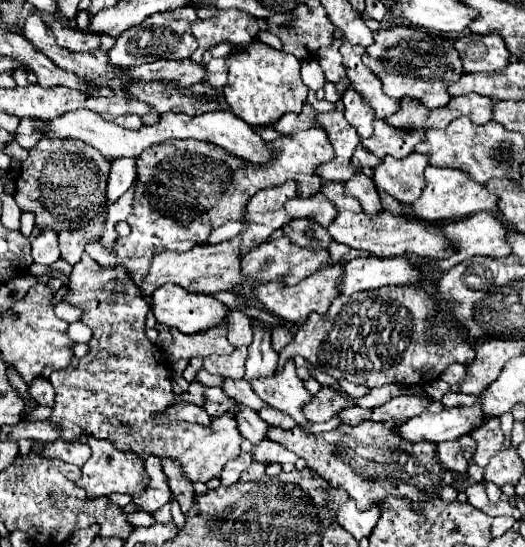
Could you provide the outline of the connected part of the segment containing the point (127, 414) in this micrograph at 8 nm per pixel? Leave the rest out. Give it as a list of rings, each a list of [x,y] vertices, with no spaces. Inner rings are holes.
[[[83,254],[81,260],[73,266],[73,272],[69,276],[69,292],[63,300],[69,302],[71,306],[81,308],[83,312],[81,322],[91,328],[93,336],[87,342],[89,352],[79,360],[77,368],[57,370],[49,376],[49,382],[55,388],[55,404],[53,404],[53,414],[49,422],[59,430],[59,436],[63,440],[65,440],[65,430],[69,428],[69,424],[75,424],[75,426],[81,426],[87,434],[111,440],[113,446],[121,452],[139,454],[137,452],[137,446],[139,446],[143,454],[151,454],[157,458],[175,458],[179,460],[183,476],[187,480],[209,482],[211,478],[217,478],[221,474],[221,470],[225,468],[229,460],[235,460],[239,456],[239,446],[241,446],[243,436],[237,430],[233,410],[229,410],[227,414],[219,418],[212,417],[211,427],[189,422],[157,422],[157,414],[167,410],[169,404],[175,402],[175,396],[173,396],[173,384],[171,384],[173,378],[171,378],[171,370],[167,366],[165,354],[145,338],[145,316],[151,310],[151,306],[141,296],[137,286],[129,286],[129,290],[125,290],[121,298],[105,298],[105,294],[101,294],[101,286],[105,282],[109,280],[125,282],[125,278],[129,278],[129,274],[121,264],[115,268],[103,268],[87,254]]]

